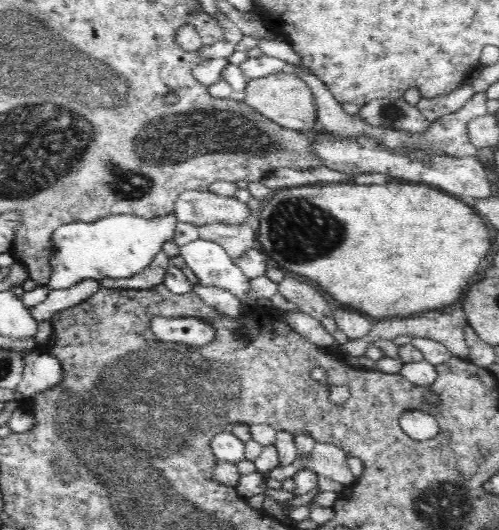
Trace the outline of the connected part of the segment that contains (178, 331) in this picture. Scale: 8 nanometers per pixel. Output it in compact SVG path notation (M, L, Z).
M200 317L154 318L151 328L164 342L180 342L190 346L206 346L213 341L213 323Z

